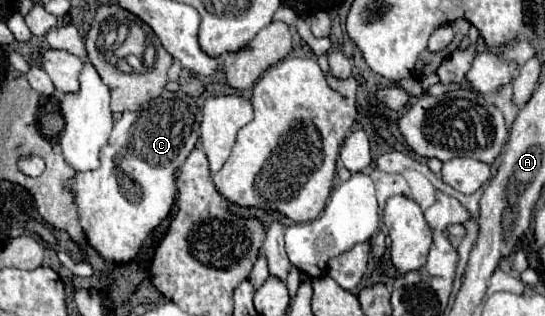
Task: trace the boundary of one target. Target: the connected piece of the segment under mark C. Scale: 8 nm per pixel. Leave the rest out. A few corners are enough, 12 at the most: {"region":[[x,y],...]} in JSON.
{"region":[[163,91],[125,111],[75,173],[89,245],[125,265],[175,205],[199,107]]}

